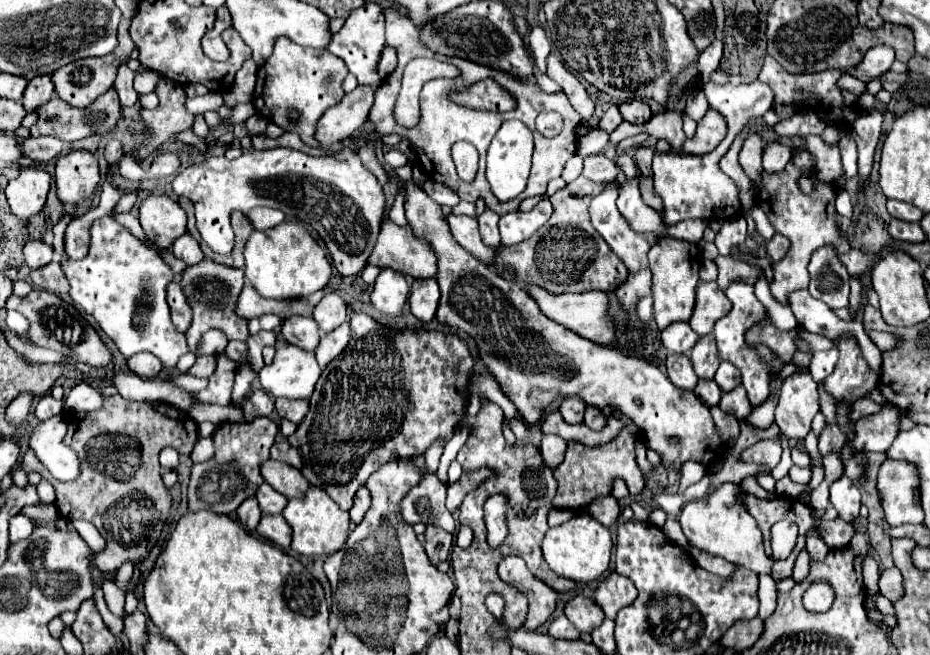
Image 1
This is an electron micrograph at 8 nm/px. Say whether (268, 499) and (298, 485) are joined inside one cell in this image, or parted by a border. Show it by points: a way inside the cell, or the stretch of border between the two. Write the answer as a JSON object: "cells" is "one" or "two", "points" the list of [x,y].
{"cells":"two","points":[[265,482],[271,485],[273,489],[276,489],[279,493],[281,493],[281,495],[284,495],[288,500]]}

